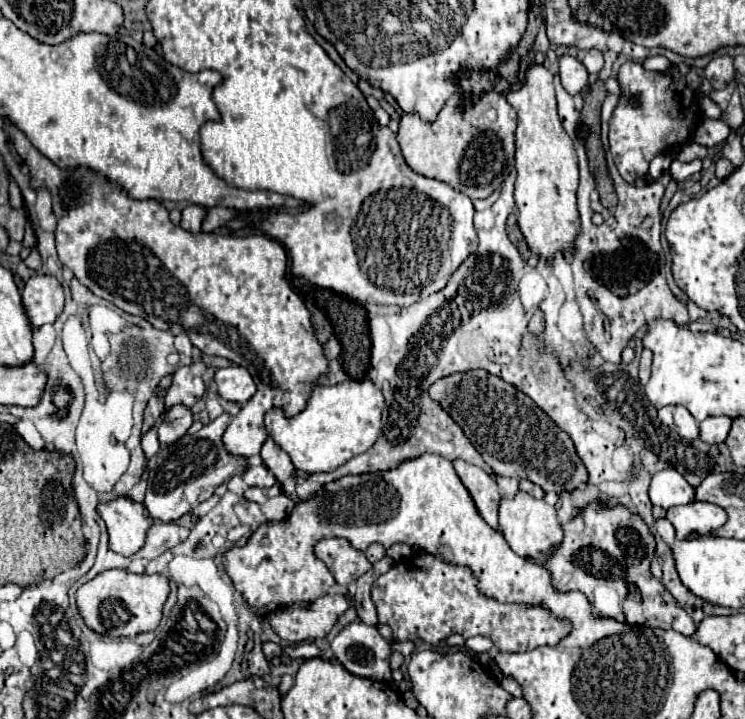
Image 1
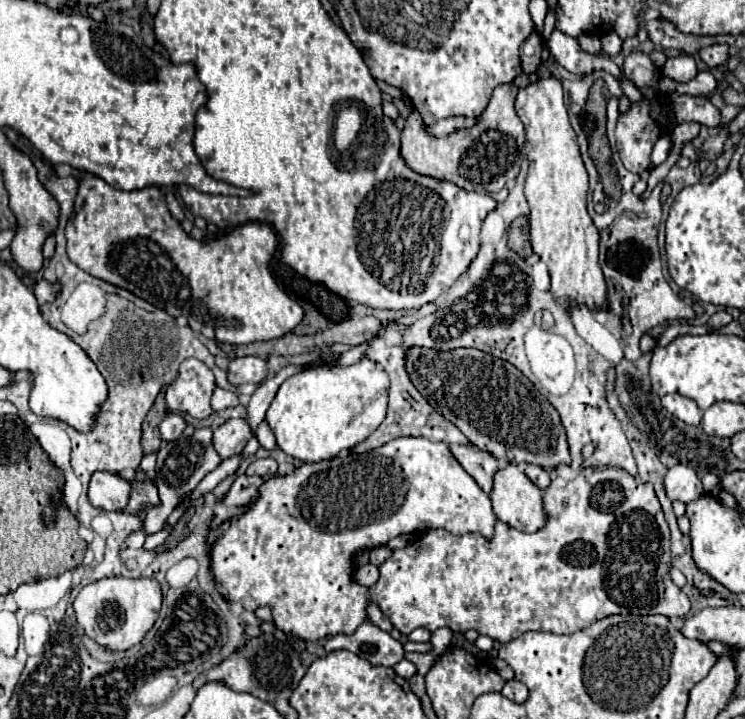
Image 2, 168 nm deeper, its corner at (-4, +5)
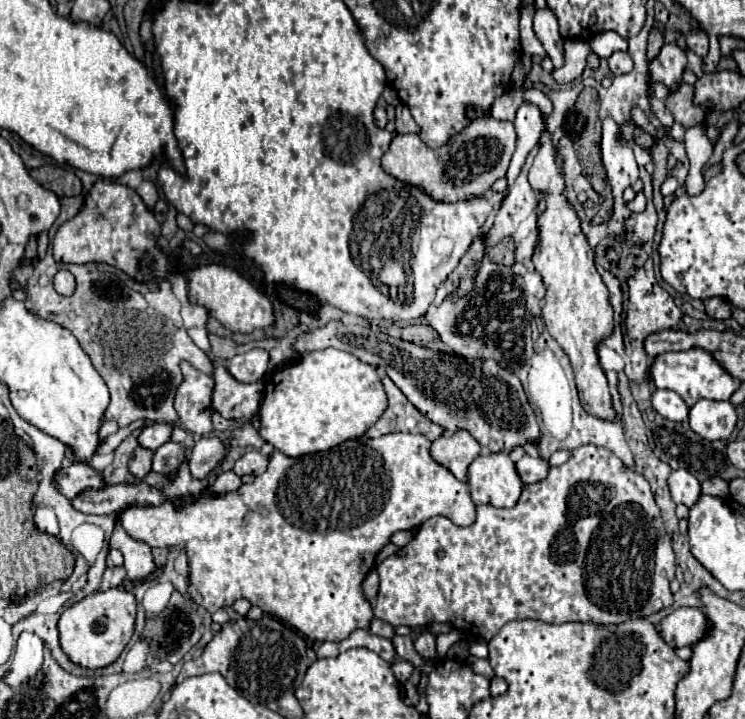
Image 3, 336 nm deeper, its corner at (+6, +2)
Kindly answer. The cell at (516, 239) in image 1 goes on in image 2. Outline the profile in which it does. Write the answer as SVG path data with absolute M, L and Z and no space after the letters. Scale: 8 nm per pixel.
M517 217L511 227L509 227L509 249L515 251L519 257L527 259L533 251L531 251L531 243L529 243L529 219L527 217Z

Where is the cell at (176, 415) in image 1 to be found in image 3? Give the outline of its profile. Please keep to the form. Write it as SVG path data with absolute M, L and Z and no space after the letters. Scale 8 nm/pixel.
M151 424L151 426L143 428L143 432L139 436L139 444L143 448L157 450L161 444L171 440L171 430L173 430L171 424Z

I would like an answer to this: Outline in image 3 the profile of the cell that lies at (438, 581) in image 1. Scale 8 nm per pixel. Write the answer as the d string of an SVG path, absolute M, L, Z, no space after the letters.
M581 446L571 450L571 458L561 466L551 466L549 476L533 486L525 486L517 506L513 508L495 508L495 506L479 506L477 520L473 526L459 528L451 520L443 516L429 518L423 522L413 536L413 540L399 552L389 556L379 568L379 594L369 600L375 618L389 622L391 626L429 626L429 622L449 622L453 628L461 632L471 632L481 636L483 640L491 640L507 622L511 620L541 620L547 624L565 624L565 622L595 622L595 624L619 624L627 618L647 618L663 608L673 606L673 594L669 590L669 582L675 578L675 554L671 550L669 536L665 534L663 520L655 498L651 494L649 482L627 468L613 452L599 446Z

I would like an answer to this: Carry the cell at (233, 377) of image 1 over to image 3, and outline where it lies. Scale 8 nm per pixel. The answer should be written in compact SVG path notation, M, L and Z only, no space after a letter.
M249 350L245 354L237 354L227 362L227 372L237 380L237 382L259 382L265 372L267 372L267 362L269 354L265 350Z

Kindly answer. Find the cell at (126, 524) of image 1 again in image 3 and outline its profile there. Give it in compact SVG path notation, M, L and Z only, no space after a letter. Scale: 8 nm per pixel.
M77 462L69 468L63 468L57 476L55 476L55 484L59 488L61 494L65 494L69 500L73 500L73 496L79 496L85 490L97 490L97 488L105 488L105 480L103 474L89 468L83 462Z

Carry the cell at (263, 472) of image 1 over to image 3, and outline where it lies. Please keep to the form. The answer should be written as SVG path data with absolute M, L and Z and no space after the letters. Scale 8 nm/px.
M251 450L251 452L247 452L245 456L241 456L241 458L235 462L233 472L235 472L237 476L245 476L245 474L259 476L261 472L265 472L265 468L267 468L267 458L265 458L261 452Z

